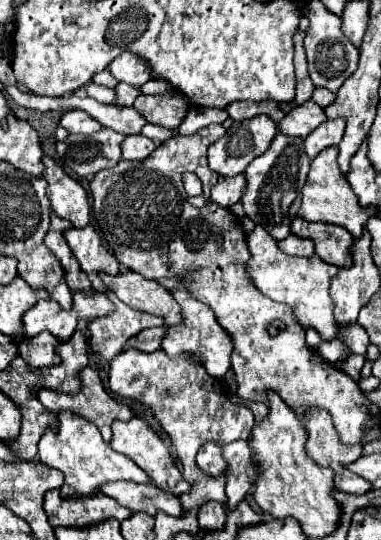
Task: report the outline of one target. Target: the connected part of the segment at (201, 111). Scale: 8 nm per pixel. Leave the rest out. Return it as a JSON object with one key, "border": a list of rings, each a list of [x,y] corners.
{"border":[[[190,108],[188,116],[182,120],[182,124],[178,126],[176,134],[178,136],[192,136],[196,134],[196,130],[210,126],[214,122],[224,122],[228,118],[226,110],[210,110],[210,108]]]}

